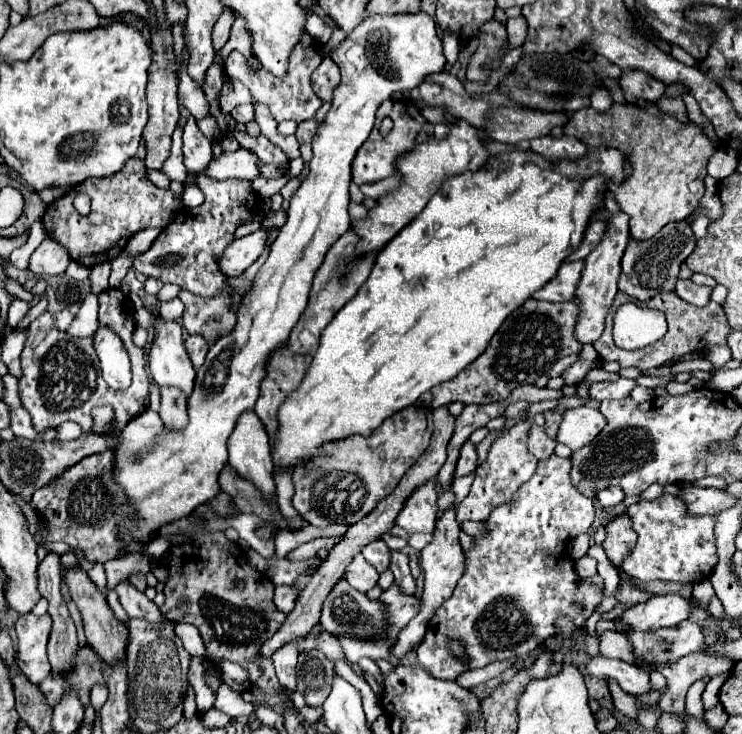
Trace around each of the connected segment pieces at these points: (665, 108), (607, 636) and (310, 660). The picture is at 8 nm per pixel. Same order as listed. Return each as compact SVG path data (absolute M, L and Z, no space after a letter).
M662 96L657 102L657 107L664 113L672 114L682 124L687 124L690 121L686 106L681 97L672 98L670 101L665 96Z
M606 630L600 634L600 652L604 656L620 658L620 660L626 660L630 664L636 662L632 656L632 648L630 648L628 638L616 630Z
M310 650L298 656L298 692L308 706L322 706L332 686L332 662L320 652Z

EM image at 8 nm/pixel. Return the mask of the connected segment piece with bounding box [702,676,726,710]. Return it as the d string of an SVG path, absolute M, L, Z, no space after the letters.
M714 676L708 684L706 684L706 690L702 694L702 702L704 702L704 708L706 710L712 710L720 700L718 700L718 692L720 692L720 686L724 684L726 676Z

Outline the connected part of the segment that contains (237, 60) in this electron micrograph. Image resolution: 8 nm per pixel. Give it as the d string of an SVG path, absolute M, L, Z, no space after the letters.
M304 34L302 40L296 44L296 48L292 50L292 56L290 56L290 68L286 72L284 78L276 78L272 74L252 74L248 64L246 64L246 58L234 50L228 58L226 58L226 74L234 80L240 80L248 90L250 94L266 104L272 112L272 116L276 118L276 122L282 122L282 120L294 120L296 124L308 120L314 116L314 112L322 106L322 100L314 94L312 90L312 84L310 84L310 76L312 72L318 68L318 64L322 62L322 56L318 54L318 44L314 42L314 38L310 34Z

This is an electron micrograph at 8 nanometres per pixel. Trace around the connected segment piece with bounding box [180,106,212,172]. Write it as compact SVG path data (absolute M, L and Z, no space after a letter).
M180 106L180 116L186 118L184 146L182 146L184 164L190 172L200 172L212 160L212 144L210 144L210 140L204 138L204 134L200 134L200 130L196 126L196 118L192 118L192 114L186 106Z

